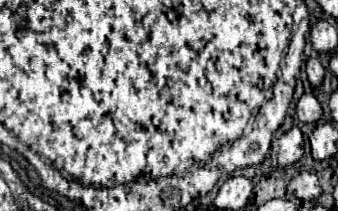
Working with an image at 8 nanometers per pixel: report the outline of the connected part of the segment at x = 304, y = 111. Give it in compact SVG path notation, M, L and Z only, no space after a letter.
M304 94L304 96L298 100L296 114L298 114L298 120L304 122L304 124L318 122L318 120L322 118L322 106L320 106L320 102L316 100L314 94Z

